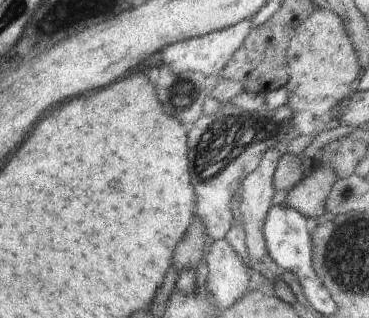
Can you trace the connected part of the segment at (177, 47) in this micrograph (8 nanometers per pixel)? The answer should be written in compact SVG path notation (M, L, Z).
M251 18L244 19L235 25L226 27L204 36L186 39L163 48L160 52L165 62L174 74L181 72L199 72L205 77L219 76L219 73L229 61L229 58L243 45L252 28Z

